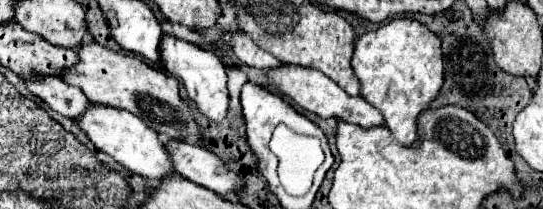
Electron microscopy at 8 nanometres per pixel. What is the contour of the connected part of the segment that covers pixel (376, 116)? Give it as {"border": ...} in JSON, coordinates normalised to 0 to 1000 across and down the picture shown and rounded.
{"border":[[[517,311],[514,330],[492,330],[488,349],[517,426],[517,445],[525,445],[532,474],[540,474],[554,522],[562,522],[569,541],[580,541],[595,569],[624,569],[635,589],[650,589],[669,617],[709,598],[709,569],[702,560],[698,522],[691,522],[665,464],[639,455],[617,388],[610,388],[595,349],[587,349],[584,330],[565,330],[565,321],[551,321],[551,311]]]}

